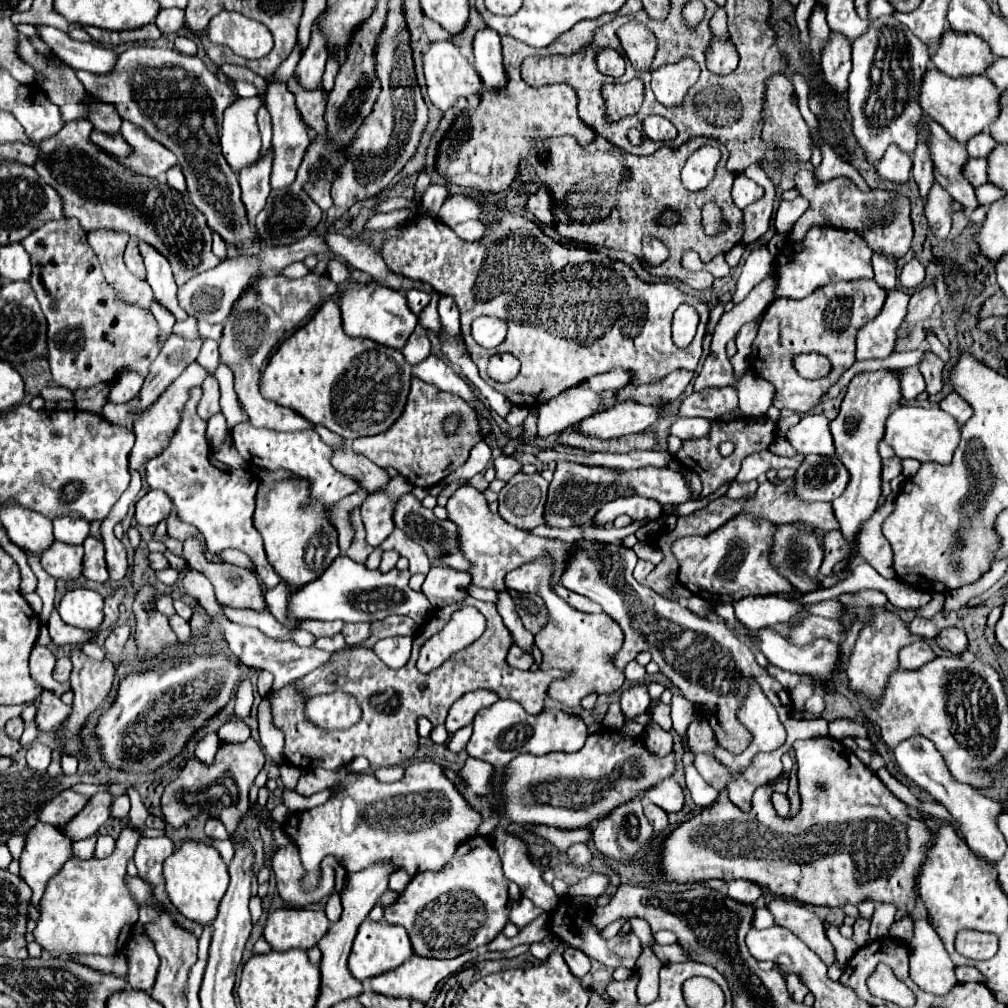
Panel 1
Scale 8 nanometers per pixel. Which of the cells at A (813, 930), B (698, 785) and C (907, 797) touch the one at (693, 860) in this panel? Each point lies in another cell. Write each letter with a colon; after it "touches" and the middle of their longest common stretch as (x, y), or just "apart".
A: touches (783, 897)
B: touches (710, 803)
C: touches (890, 790)

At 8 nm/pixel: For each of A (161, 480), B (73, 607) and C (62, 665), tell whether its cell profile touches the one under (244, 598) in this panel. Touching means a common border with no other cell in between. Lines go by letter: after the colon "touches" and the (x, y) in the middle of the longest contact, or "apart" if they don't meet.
A: touches (255, 574)
B: apart
C: apart

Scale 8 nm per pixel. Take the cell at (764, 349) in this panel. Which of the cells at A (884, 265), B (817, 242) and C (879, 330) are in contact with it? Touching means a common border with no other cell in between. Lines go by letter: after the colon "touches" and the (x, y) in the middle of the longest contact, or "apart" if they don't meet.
A: touches (879, 284)
B: touches (821, 286)
C: touches (866, 322)

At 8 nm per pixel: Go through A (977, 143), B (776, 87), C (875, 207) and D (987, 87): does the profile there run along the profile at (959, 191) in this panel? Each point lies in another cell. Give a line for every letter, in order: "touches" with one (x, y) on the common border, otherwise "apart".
A: touches (967, 151)
B: apart
C: apart
D: touches (944, 128)

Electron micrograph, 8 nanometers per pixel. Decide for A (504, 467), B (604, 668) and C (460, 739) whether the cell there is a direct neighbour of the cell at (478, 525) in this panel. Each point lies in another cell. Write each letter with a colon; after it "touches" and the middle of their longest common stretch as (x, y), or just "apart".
A: apart
B: touches (531, 561)
C: apart

